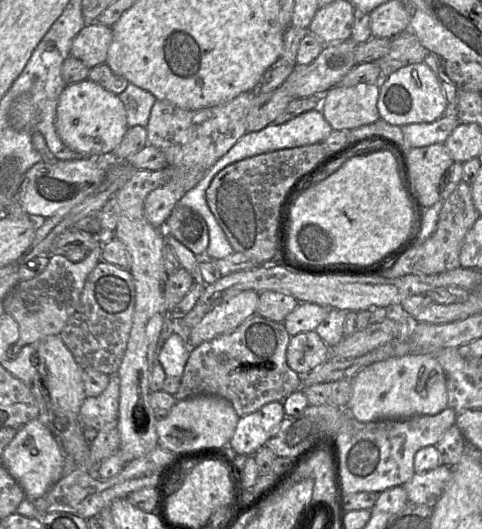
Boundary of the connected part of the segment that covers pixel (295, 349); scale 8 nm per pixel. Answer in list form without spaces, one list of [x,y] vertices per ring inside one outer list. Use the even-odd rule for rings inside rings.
[[[316,331],[291,336],[286,351],[288,366],[299,375],[306,375],[330,359],[330,347]]]

